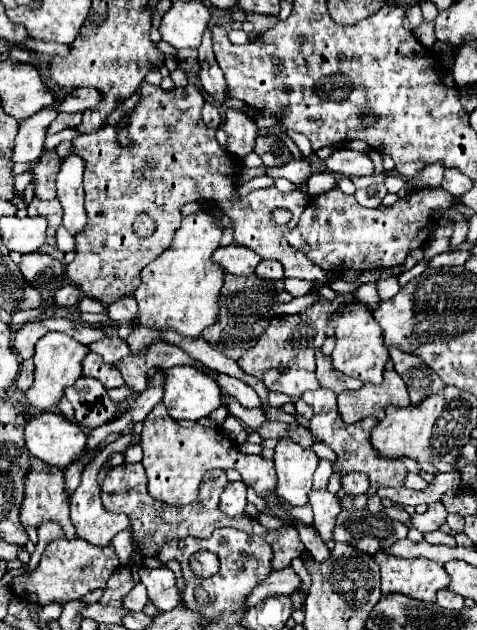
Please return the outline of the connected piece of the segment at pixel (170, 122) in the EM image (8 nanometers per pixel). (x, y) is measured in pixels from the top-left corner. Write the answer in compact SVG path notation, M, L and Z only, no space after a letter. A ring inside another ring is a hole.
M143 83L141 85L141 101L129 115L129 135L135 141L135 145L131 149L119 147L119 143L115 139L115 127L101 127L95 133L79 135L75 139L75 153L79 153L87 161L87 165L85 165L85 183L87 185L83 185L85 187L87 225L81 233L75 235L77 255L67 265L67 277L75 285L79 285L83 289L83 293L87 293L91 299L97 299L97 301L109 305L109 303L121 299L123 295L131 293L139 285L141 269L151 259L159 257L171 245L173 233L179 229L179 223L183 219L183 215L179 213L179 205L197 201L197 199L207 199L207 201L215 201L217 205L221 205L227 211L227 215L233 219L235 241L243 243L245 247L251 247L263 259L279 261L285 269L285 277L297 277L297 279L305 279L305 281L313 281L313 283L315 281L331 283L335 279L333 271L325 271L319 265L311 263L301 251L293 249L285 239L285 231L293 229L299 223L303 209L307 207L307 203L311 203L311 197L305 191L296 189L291 193L281 193L279 189L269 187L269 189L251 191L241 201L237 199L237 183L233 179L239 173L239 163L231 153L227 153L219 147L219 143L215 139L215 129L209 129L203 123L203 119L201 119L203 103L205 103L205 99L195 85L177 87L175 91L165 91L161 87ZM279 207L289 209L293 213L291 221L285 225L277 225L271 219L273 211ZM139 213L149 213L157 223L155 233L147 239L139 239L133 233L133 221Z

